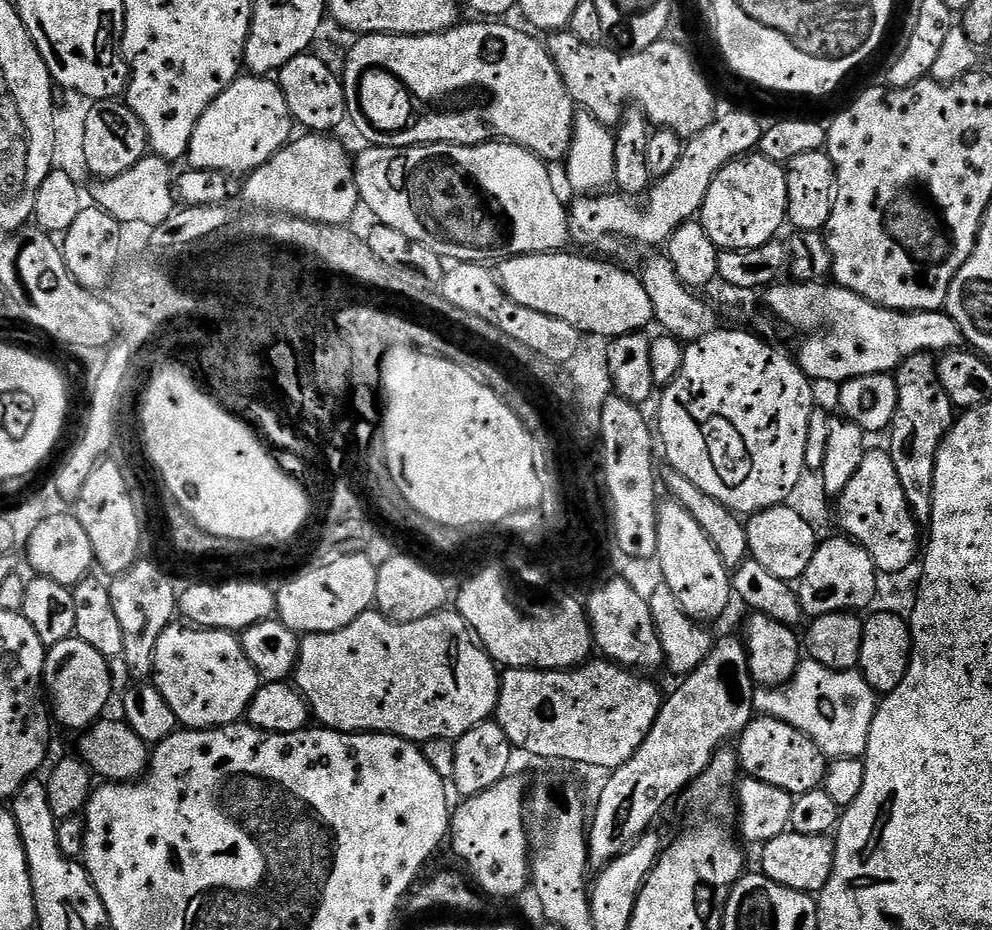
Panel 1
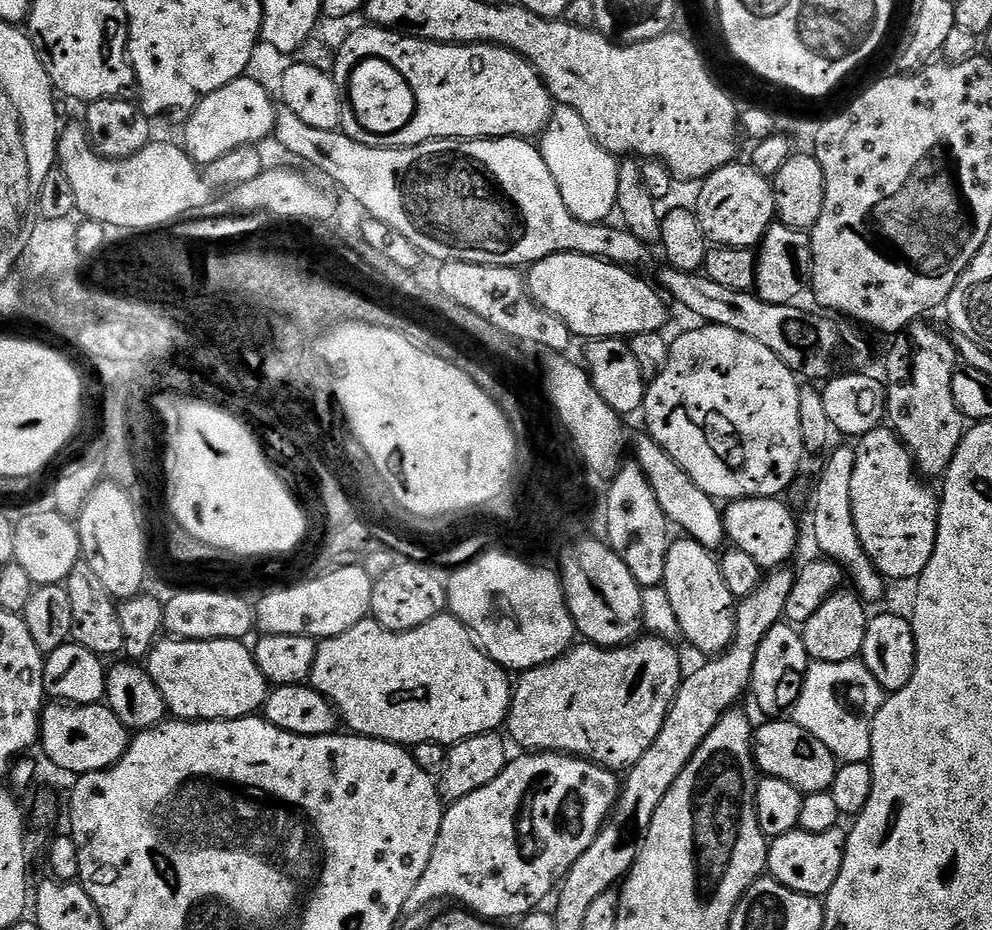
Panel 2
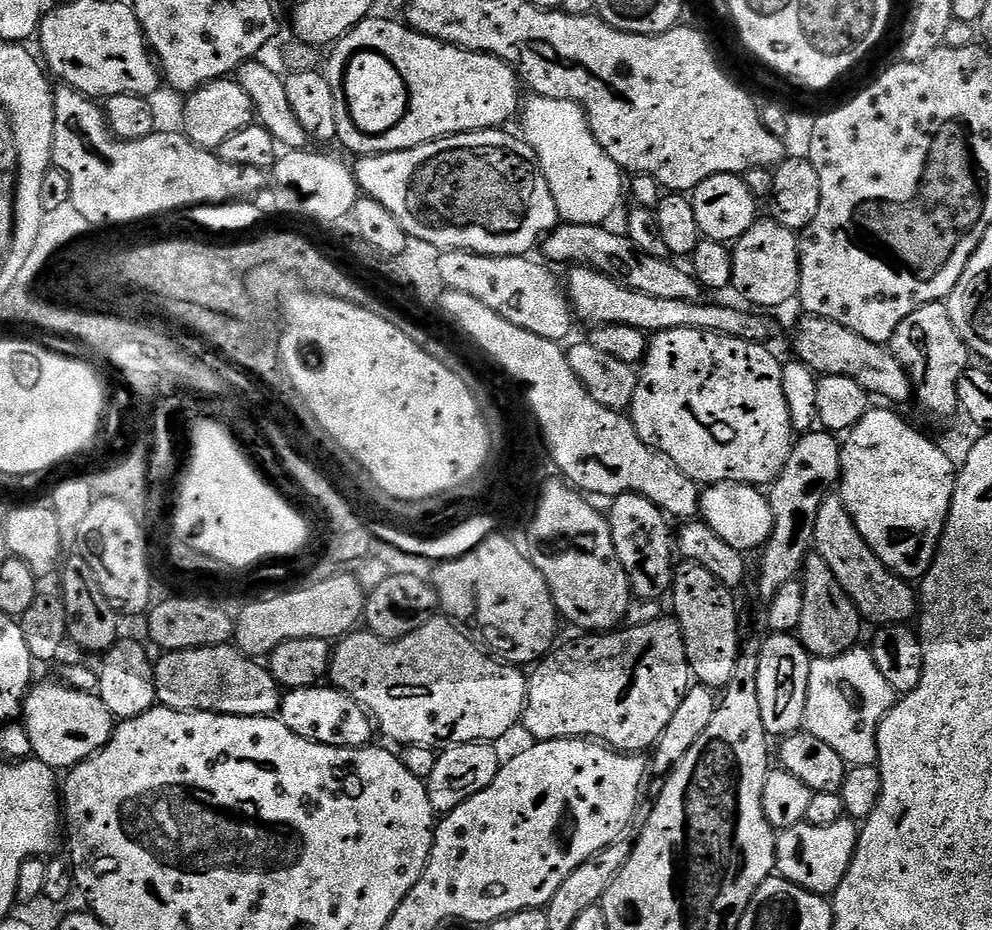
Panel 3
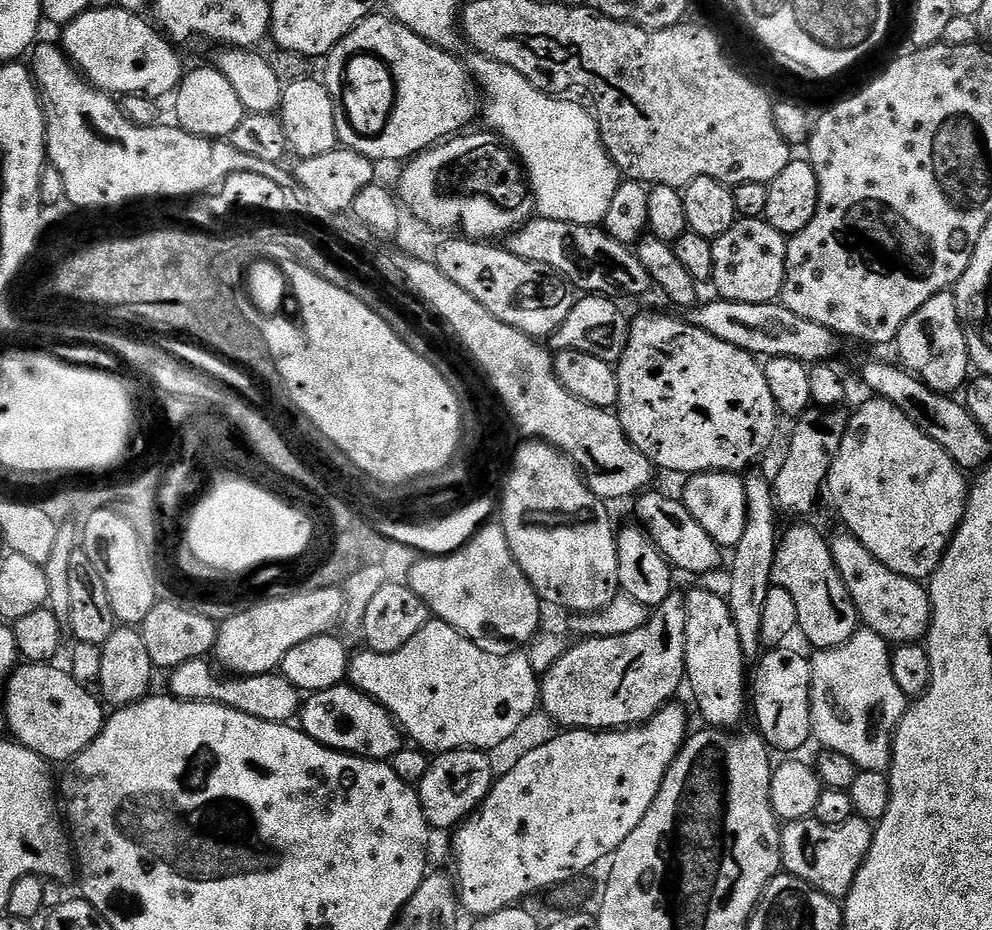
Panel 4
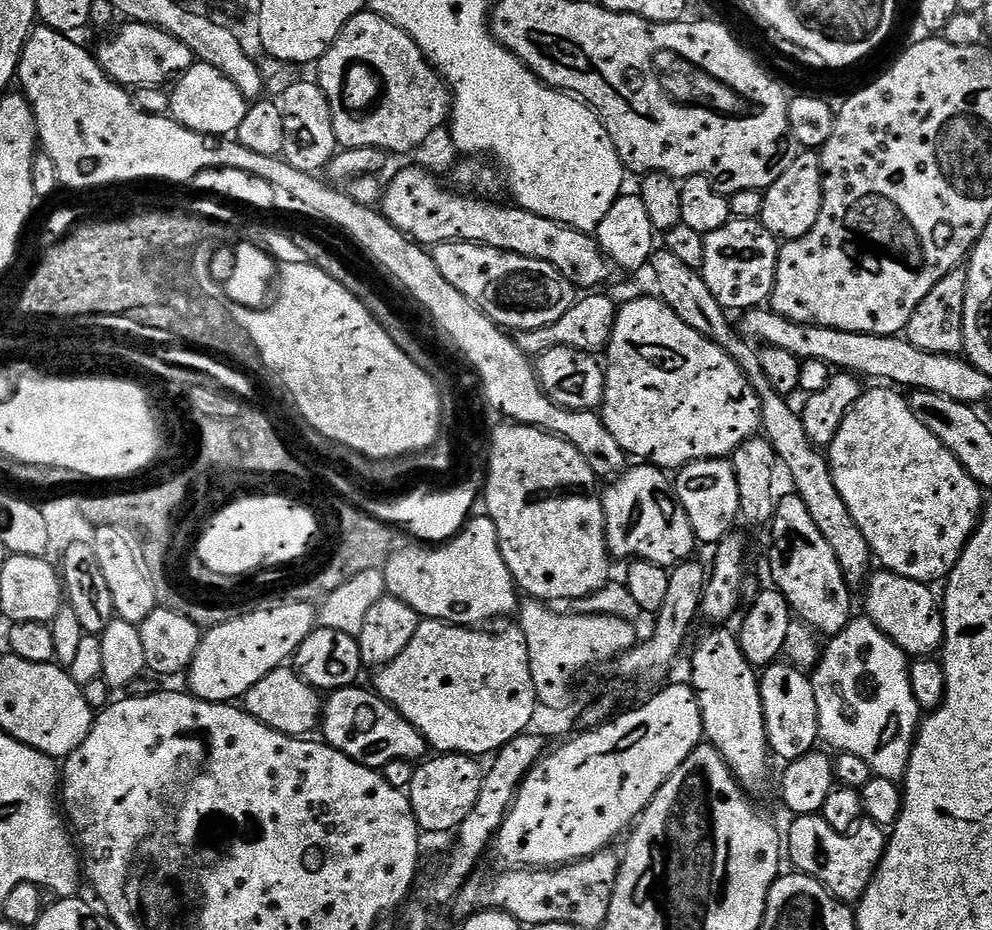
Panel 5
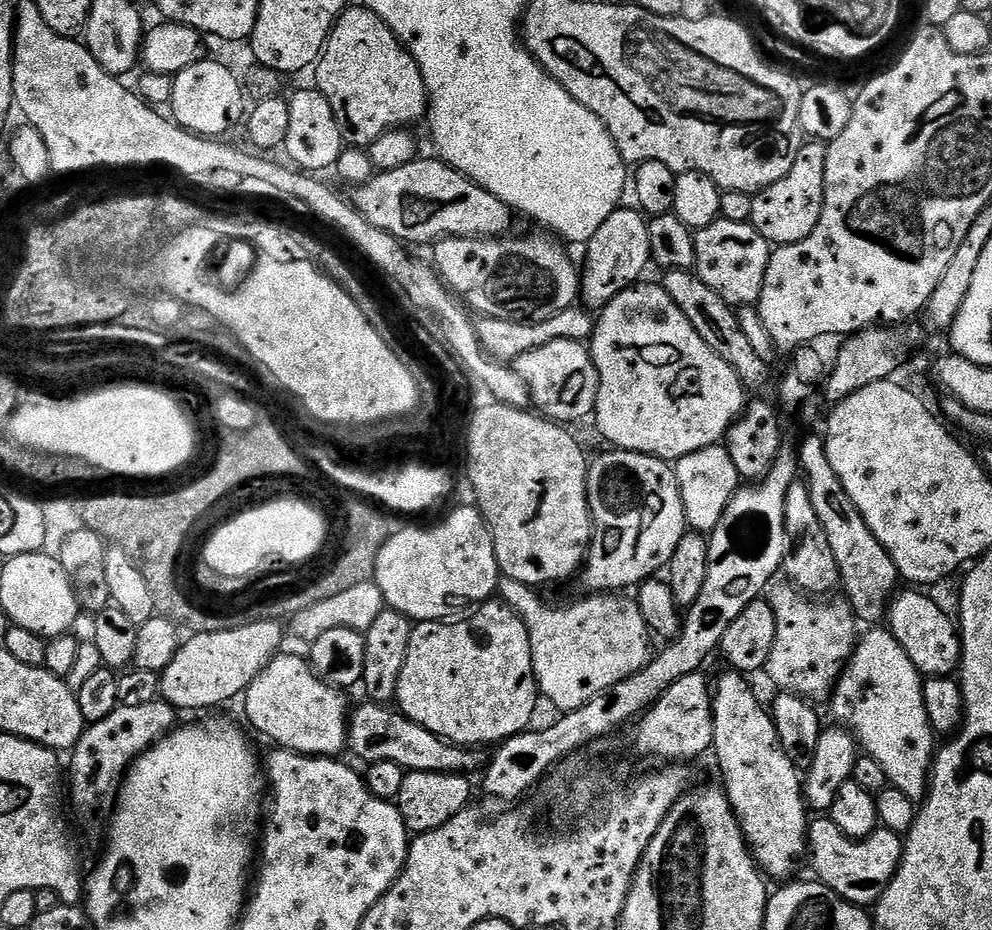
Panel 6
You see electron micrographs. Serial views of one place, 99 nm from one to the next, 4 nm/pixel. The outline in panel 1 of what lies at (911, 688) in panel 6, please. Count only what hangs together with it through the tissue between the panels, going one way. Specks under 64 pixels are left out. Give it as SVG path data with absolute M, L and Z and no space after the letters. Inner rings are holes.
M805 659L796 675L783 688L760 690L754 696L754 708L765 716L777 716L782 722L802 730L832 760L863 757L870 726L878 707L878 693L859 671L835 672L816 660Z

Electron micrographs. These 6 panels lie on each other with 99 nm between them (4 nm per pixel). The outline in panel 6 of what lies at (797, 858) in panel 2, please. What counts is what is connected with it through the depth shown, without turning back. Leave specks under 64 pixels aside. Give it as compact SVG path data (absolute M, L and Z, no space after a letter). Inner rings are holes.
M816 818L808 825L806 856L809 861L812 859L812 868L816 871L815 879L851 904L875 905L892 880L892 875L896 873L902 852L901 833L882 827L877 827L865 840L852 840L843 836L830 818Z

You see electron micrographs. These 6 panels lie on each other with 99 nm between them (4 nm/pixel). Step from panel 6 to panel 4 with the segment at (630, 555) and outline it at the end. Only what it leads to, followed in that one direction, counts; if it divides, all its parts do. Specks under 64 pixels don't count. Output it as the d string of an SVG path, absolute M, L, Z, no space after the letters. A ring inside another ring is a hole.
M645 491L635 501L636 516L641 520L637 521L651 536L653 544L668 559L673 569L680 571L681 568L692 576L704 576L707 572L714 571L719 566L722 556L722 550L714 542L714 538L710 538L710 534L706 534L706 530L698 526L694 514L690 514L690 510L686 510L686 506L677 497L675 500L672 496L663 496L656 491Z

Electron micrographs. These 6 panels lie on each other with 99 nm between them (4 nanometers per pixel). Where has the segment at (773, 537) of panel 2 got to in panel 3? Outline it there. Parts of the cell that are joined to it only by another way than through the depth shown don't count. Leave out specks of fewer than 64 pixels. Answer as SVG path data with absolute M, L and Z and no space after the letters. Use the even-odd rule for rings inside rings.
M709 484L700 493L699 515L722 542L739 552L755 553L763 549L774 530L774 514L768 496L760 492L763 491L755 484Z

